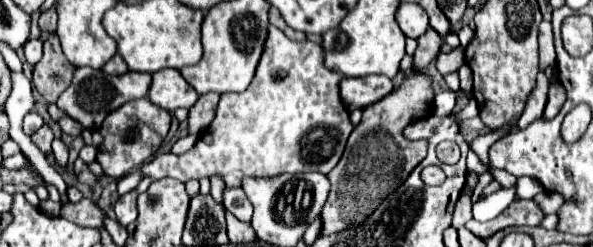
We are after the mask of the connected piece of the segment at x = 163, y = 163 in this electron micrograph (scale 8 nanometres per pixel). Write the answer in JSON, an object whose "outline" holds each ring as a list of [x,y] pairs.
{"outline":[[[270,26],[270,34],[266,40],[266,50],[262,54],[262,62],[258,64],[258,70],[254,74],[254,78],[240,94],[228,92],[220,96],[216,108],[216,118],[212,120],[212,124],[206,128],[206,132],[200,136],[200,140],[194,144],[192,150],[188,150],[182,156],[174,156],[174,154],[158,154],[150,160],[150,164],[142,164],[140,172],[142,172],[142,182],[138,184],[136,190],[132,190],[130,194],[122,196],[116,204],[114,204],[114,212],[116,212],[116,220],[126,228],[128,224],[132,224],[136,220],[136,196],[144,190],[148,190],[148,186],[154,180],[160,178],[174,178],[180,182],[188,182],[188,180],[200,180],[200,178],[214,178],[220,176],[226,184],[226,188],[240,188],[244,178],[272,178],[272,176],[280,176],[284,172],[322,172],[328,174],[340,160],[346,140],[352,132],[352,122],[348,118],[348,110],[344,108],[342,100],[340,100],[340,80],[344,76],[326,68],[324,64],[324,48],[322,44],[316,42],[292,42],[282,30],[278,30],[276,26]]]}

